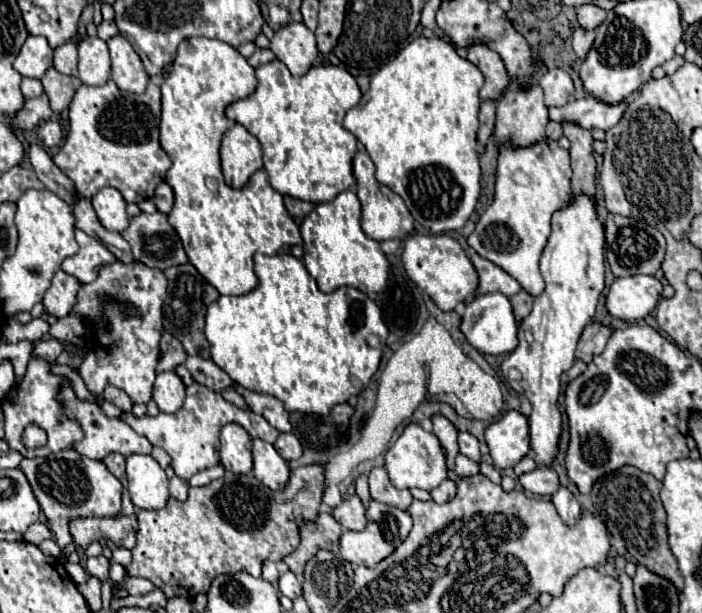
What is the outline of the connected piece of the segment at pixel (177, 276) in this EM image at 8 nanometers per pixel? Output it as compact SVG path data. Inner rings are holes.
M190 263L168 267L164 273L168 277L168 297L162 309L164 331L174 335L184 345L188 355L202 355L204 359L210 359L210 351L208 351L210 347L204 337L204 317L206 317L206 307L214 303L214 299L218 299L220 293Z

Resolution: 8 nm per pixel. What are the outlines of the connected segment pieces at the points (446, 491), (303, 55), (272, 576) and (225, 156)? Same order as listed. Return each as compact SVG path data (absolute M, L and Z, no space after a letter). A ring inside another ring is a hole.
M452 479L442 481L440 487L432 491L432 499L434 499L436 503L446 503L446 501L450 501L454 495L456 495L456 483L454 483Z
M288 23L286 27L280 27L270 41L270 51L294 77L304 75L318 57L316 37L304 23Z
M266 561L266 563L262 565L262 577L264 577L266 581L270 581L272 585L276 585L276 583L278 583L280 571L276 569L276 563L274 563L274 561Z
M234 125L224 133L220 157L224 179L234 189L244 187L248 179L264 167L262 147L258 139L252 133L248 133L242 125Z

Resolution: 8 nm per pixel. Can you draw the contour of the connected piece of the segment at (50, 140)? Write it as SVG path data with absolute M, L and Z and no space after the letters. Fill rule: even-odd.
M42 121L38 127L38 139L42 145L46 147L54 147L60 145L62 141L62 129L58 121Z

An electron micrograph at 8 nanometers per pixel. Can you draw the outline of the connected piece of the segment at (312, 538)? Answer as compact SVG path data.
M320 513L314 523L306 523L302 527L302 543L300 547L284 557L284 563L302 577L306 563L318 553L318 549L338 551L338 539L342 535L342 525L328 513Z

